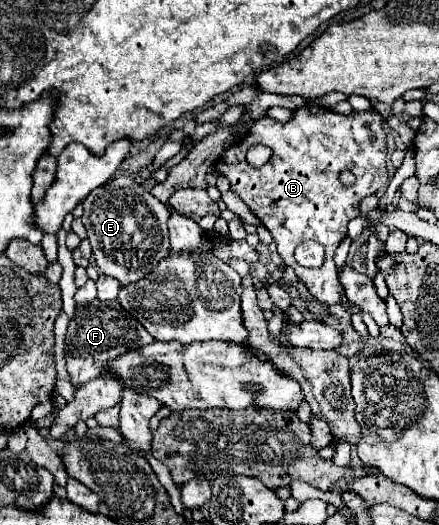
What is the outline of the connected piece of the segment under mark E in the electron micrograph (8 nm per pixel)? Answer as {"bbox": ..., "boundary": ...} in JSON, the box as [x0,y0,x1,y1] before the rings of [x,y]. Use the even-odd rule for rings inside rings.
{"bbox":[81,176,171,286],"boundary":[[[115,176],[95,188],[83,202],[81,220],[87,228],[87,238],[91,240],[99,270],[115,278],[121,286],[149,276],[171,252],[167,210],[151,192],[129,176]]]}

